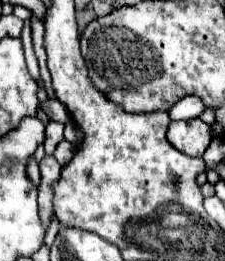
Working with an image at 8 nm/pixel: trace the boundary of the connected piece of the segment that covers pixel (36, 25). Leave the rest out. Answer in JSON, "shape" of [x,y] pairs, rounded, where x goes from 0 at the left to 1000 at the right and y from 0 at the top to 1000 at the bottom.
{"shape":[[[160,61],[138,65],[138,119],[142,161],[151,176],[156,211],[173,226],[173,264],[182,264],[182,295],[191,310],[209,310],[209,364],[218,372],[244,372],[236,364],[236,341],[227,341],[227,295],[218,295],[218,264],[209,264],[209,195],[200,195],[196,172],[196,80],[173,77]]]}

